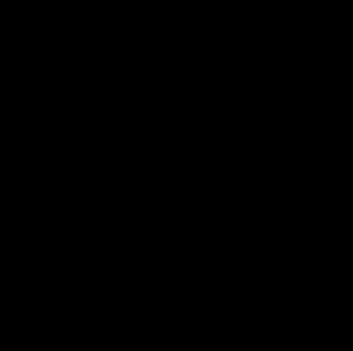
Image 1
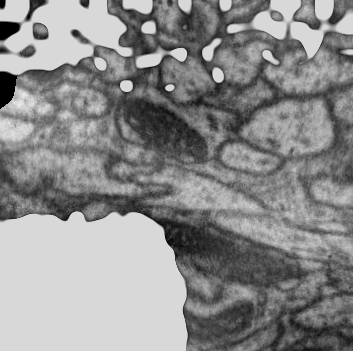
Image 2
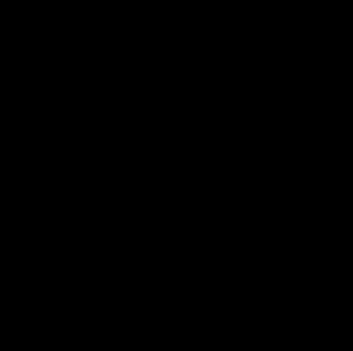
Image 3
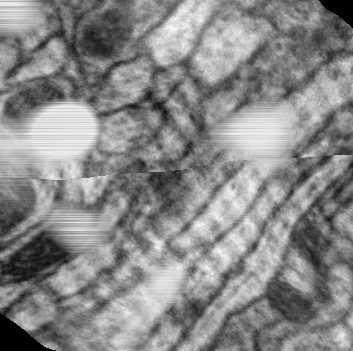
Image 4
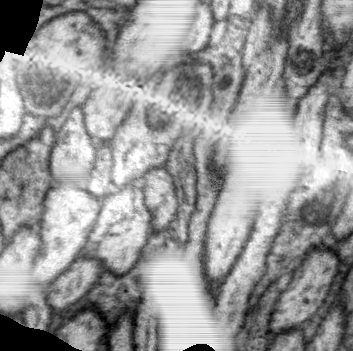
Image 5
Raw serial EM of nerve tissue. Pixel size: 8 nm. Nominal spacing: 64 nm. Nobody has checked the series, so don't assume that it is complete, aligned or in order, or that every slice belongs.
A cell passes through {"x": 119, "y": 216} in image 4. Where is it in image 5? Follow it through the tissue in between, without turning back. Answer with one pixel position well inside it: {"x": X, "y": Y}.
{"x": 201, "y": 25}

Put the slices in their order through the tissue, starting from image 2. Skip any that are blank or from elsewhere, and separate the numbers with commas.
2, 5, 4

